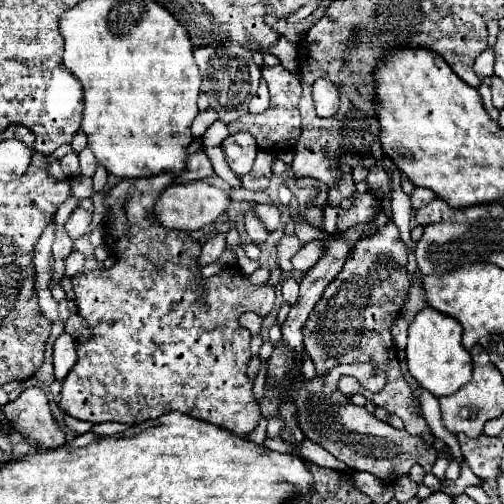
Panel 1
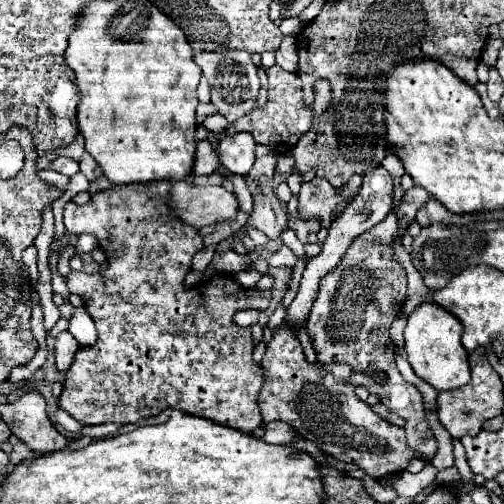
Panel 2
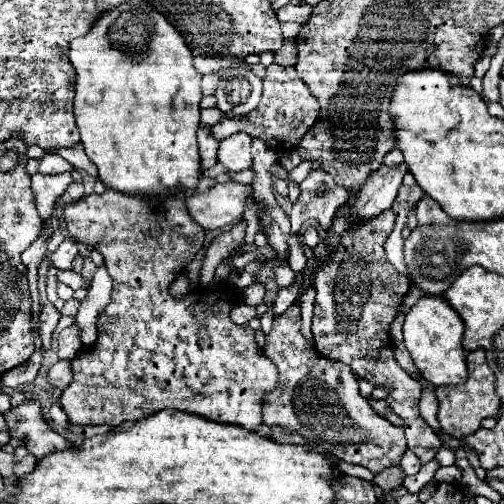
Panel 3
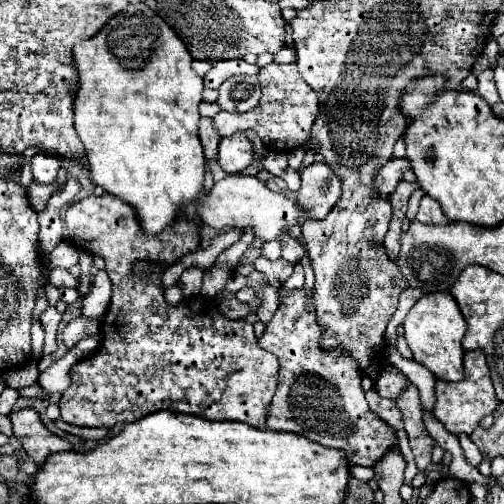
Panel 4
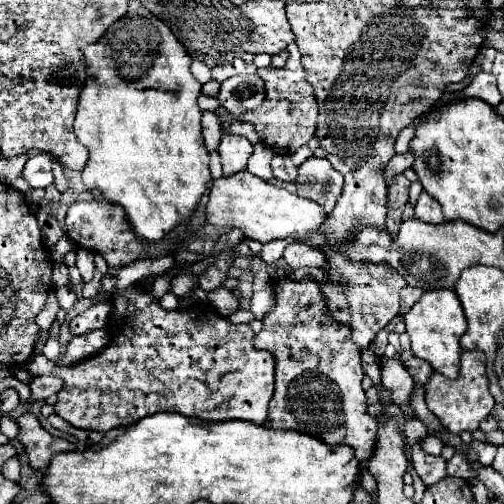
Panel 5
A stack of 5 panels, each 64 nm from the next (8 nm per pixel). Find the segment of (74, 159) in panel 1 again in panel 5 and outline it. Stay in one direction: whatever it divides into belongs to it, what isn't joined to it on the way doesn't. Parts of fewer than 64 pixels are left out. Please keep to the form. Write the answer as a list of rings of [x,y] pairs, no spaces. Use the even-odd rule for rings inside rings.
[[[36,154],[28,158],[22,176],[30,182],[32,188],[46,188],[54,182],[52,176],[52,156],[50,154]]]

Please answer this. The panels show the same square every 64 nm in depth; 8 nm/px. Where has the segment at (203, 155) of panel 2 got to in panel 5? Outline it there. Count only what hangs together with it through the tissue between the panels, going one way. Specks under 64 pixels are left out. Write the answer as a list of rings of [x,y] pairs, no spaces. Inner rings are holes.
[[[202,112],[202,136],[208,152],[218,150],[220,138],[222,138],[222,128],[218,122],[218,116],[212,112]]]

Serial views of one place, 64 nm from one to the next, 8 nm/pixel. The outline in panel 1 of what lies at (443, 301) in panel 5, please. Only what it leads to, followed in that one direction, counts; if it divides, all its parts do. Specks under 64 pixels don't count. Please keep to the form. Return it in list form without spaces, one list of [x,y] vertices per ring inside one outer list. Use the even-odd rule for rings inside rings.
[[[430,306],[422,308],[408,328],[408,346],[406,346],[408,370],[416,378],[416,382],[424,390],[432,392],[436,398],[456,394],[472,378],[472,358],[462,348],[460,338],[462,338],[460,322],[444,316],[442,312],[436,312]]]

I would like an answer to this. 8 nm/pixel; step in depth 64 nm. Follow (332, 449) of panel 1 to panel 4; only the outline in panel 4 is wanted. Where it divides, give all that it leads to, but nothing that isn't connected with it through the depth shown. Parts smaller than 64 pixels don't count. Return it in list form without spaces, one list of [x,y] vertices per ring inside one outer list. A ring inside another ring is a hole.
[[[304,290],[292,292],[288,298],[284,298],[282,306],[276,310],[274,318],[266,326],[264,336],[258,340],[260,348],[268,350],[274,354],[280,362],[280,374],[278,374],[278,390],[272,398],[272,404],[268,406],[268,420],[266,426],[270,430],[280,430],[280,432],[294,432],[298,436],[304,436],[316,444],[322,444],[326,448],[336,448],[346,454],[346,460],[350,464],[358,466],[368,466],[374,468],[378,460],[382,460],[390,450],[398,446],[398,436],[392,426],[388,426],[382,418],[378,418],[370,408],[364,398],[364,390],[360,386],[360,368],[354,360],[350,360],[348,354],[340,350],[324,352],[320,348],[320,336],[322,328],[316,324],[314,316],[314,306],[312,306],[312,296],[306,298]]]

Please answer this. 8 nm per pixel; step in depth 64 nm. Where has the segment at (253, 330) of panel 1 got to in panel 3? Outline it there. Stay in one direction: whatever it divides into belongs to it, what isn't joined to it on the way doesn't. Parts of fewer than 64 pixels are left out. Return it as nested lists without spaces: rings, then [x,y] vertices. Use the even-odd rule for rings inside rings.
[[[238,302],[230,312],[230,318],[236,324],[248,324],[254,316],[256,316],[256,308],[248,306],[248,304],[242,304],[242,302]]]

